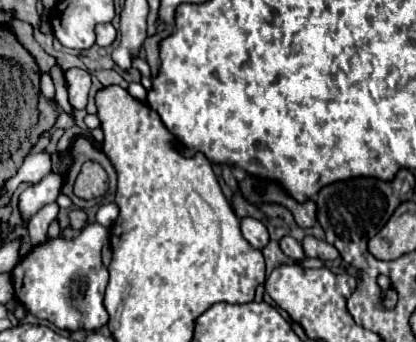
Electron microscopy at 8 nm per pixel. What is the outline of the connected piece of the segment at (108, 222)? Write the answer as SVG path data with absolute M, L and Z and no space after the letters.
M105 203L97 211L97 223L110 228L119 215L119 207L115 203Z

